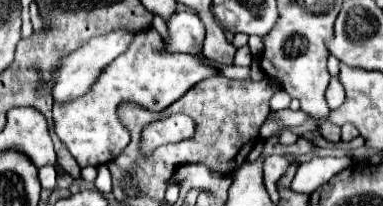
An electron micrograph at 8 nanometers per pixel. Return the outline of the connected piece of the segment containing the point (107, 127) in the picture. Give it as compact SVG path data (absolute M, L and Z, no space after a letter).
M154 29L140 31L134 37L132 45L102 71L102 75L86 95L70 103L54 103L52 115L55 133L59 133L60 140L77 163L80 163L80 167L110 163L128 145L130 133L122 127L116 117L116 107L122 101L134 101L146 109L162 111L174 101L178 101L188 89L192 89L202 79L220 75L220 71L210 65L210 59L202 53L166 55L160 53L160 49L162 41Z

